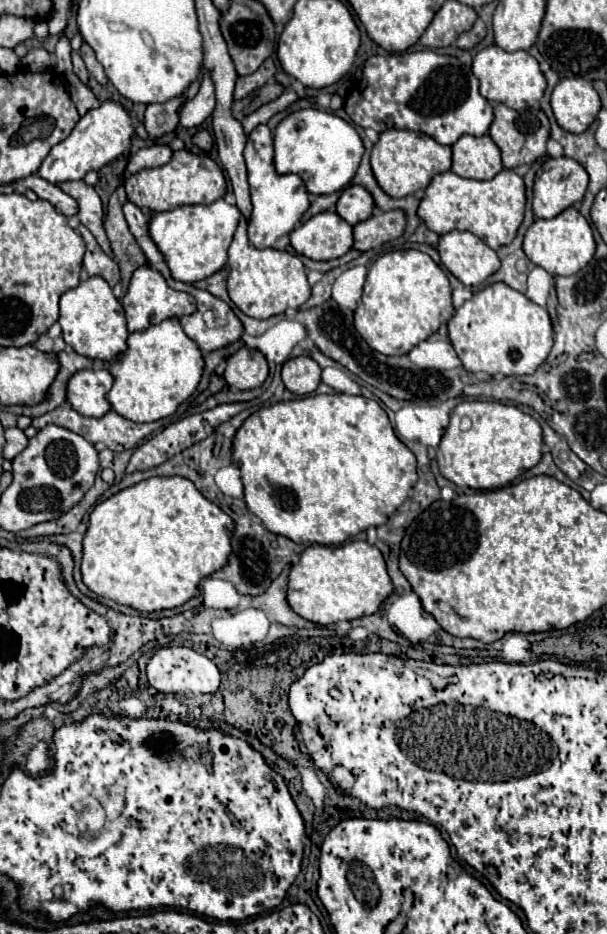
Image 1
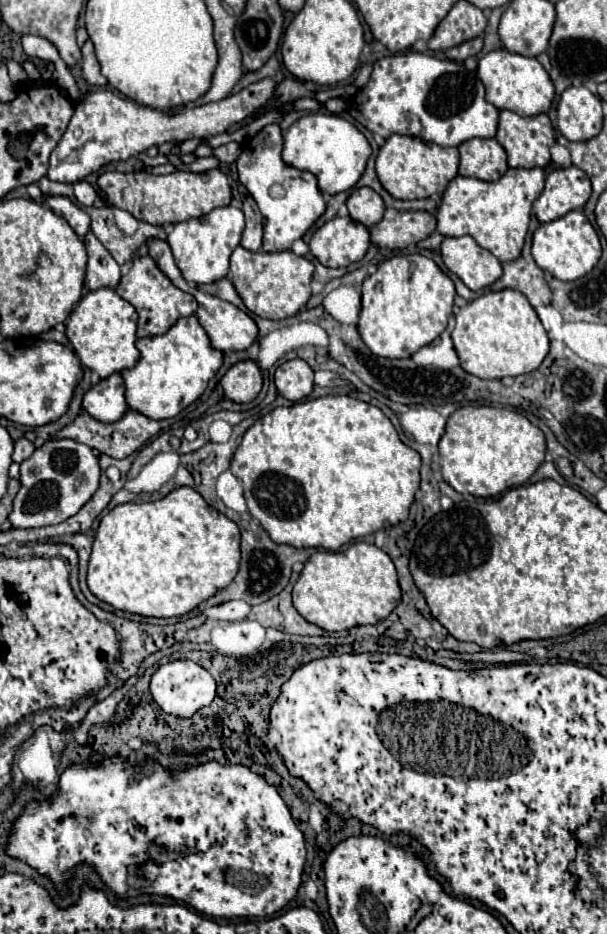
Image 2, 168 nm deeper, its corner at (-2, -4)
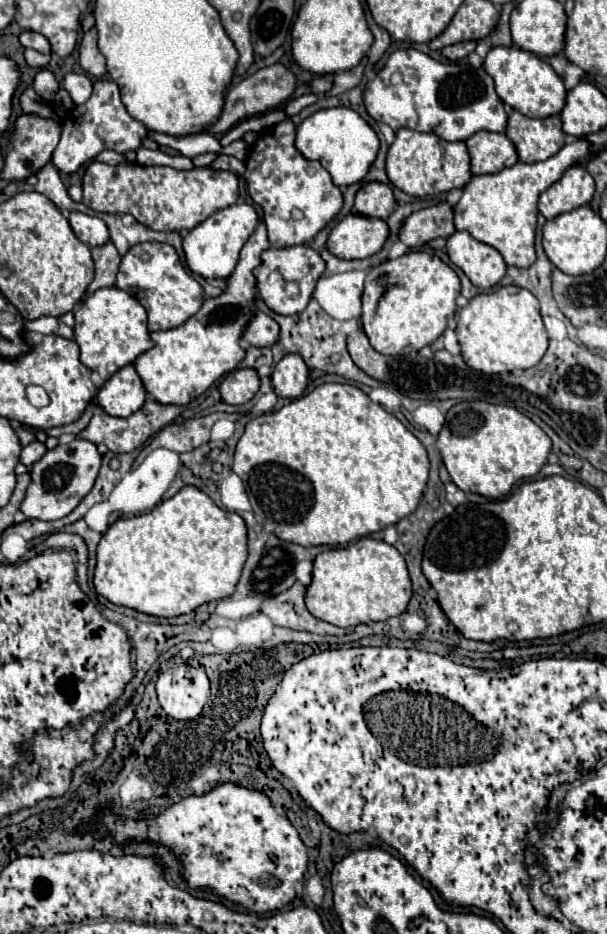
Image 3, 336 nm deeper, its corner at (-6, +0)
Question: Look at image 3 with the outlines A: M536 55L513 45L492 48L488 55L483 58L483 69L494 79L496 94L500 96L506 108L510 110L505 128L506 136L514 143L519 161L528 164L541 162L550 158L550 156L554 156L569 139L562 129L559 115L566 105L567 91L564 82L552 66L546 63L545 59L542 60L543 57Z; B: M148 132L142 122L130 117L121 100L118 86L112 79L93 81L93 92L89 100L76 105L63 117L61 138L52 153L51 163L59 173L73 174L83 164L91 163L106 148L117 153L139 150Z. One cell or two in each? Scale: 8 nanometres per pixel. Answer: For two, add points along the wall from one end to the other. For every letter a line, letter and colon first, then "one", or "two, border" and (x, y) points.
A: two, border (510, 110), (520, 111), (529, 117), (558, 115)
B: one

